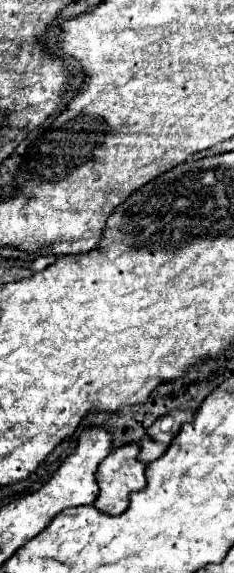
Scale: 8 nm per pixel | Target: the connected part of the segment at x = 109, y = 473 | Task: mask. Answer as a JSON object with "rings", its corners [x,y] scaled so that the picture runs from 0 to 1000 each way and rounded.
{"rings":[[[594,775],[491,782],[415,817],[423,866],[406,887],[457,897],[517,897],[551,883],[551,862],[620,852],[620,810],[585,803]]]}

